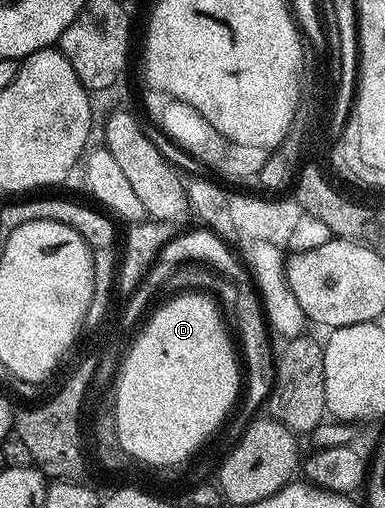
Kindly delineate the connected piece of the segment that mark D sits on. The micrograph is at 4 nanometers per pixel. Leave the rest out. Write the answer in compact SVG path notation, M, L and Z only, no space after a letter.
M203 293L183 294L187 295L175 296L148 316L149 331L141 335L137 351L129 355L129 367L125 367L121 378L121 440L133 451L133 461L139 455L137 463L141 465L146 459L153 459L149 465L153 469L160 463L169 463L169 459L185 459L185 451L190 451L193 443L204 444L208 435L228 417L243 387L239 355L234 340L233 343L229 340L220 309L207 296L199 295Z

